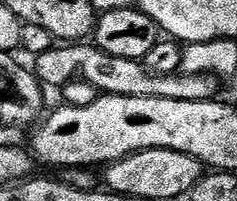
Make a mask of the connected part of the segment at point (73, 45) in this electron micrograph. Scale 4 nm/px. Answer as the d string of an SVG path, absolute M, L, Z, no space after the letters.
M71 42L66 46L53 46L45 50L45 54L34 57L33 71L40 83L48 89L61 90L70 80L84 80L94 86L101 94L108 96L132 96L145 98L169 98L181 102L197 102L198 100L216 99L216 81L210 76L188 76L176 74L174 76L154 76L145 70L145 66L138 60L129 58L113 58L113 54L105 54L91 42Z

